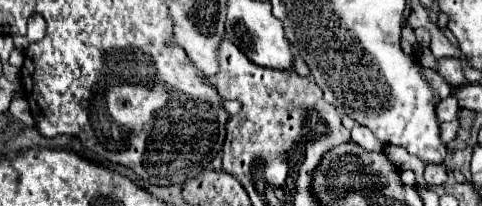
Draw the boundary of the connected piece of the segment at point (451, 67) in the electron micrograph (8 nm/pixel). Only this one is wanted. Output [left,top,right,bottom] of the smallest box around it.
[436,58,466,86]

